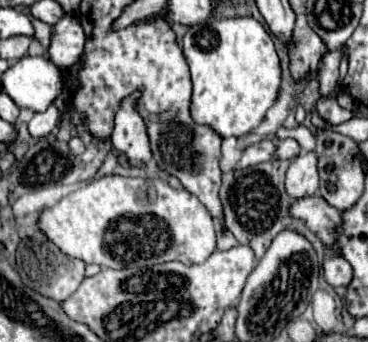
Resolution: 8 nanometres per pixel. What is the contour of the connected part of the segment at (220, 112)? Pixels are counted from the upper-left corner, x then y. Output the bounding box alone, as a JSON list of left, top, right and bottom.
[182,17,282,137]

